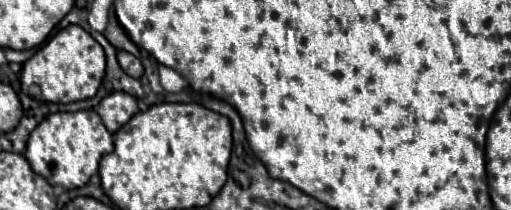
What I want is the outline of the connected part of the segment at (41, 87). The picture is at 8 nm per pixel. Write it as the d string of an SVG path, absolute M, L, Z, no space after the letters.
M69 25L57 31L21 69L21 91L37 101L73 103L89 99L97 93L105 75L103 47L79 25Z

